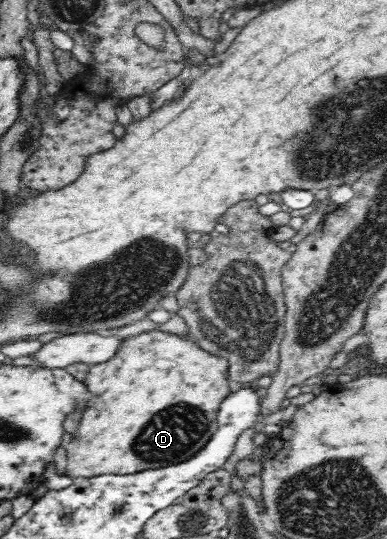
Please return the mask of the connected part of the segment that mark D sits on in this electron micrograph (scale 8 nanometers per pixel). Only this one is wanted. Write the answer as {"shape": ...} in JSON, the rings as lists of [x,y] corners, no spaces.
{"shape":[[[155,329],[122,339],[119,346],[114,358],[89,367],[86,386],[92,392],[100,390],[98,406],[104,408],[88,408],[82,414],[82,424],[66,452],[66,471],[73,479],[132,474],[146,468],[183,463],[194,456],[215,433],[220,404],[231,394],[228,387],[228,359],[202,350],[192,340]]]}

